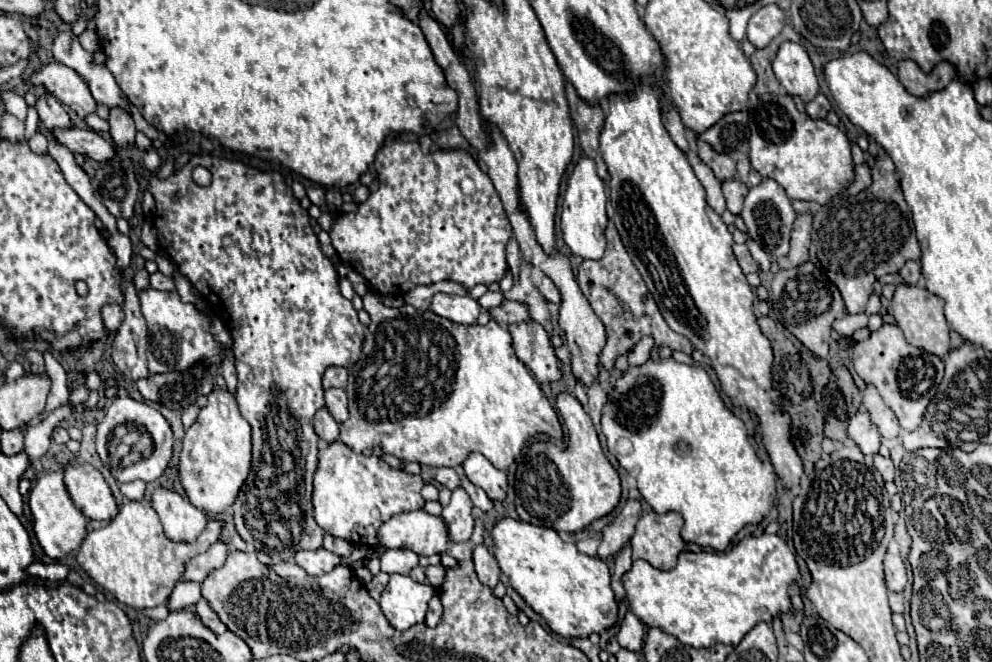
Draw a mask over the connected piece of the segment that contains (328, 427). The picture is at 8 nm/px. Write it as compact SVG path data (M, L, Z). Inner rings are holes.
M320 408L314 418L312 418L312 426L316 430L316 434L324 440L324 442L334 442L338 440L338 424L336 420L330 416L330 412L326 408Z

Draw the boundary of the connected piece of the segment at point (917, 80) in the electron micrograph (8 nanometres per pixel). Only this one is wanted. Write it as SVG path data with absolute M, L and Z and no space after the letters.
M912 60L898 62L898 80L914 96L928 96L930 92L942 90L954 76L956 68L950 62L938 62L932 72L922 72Z

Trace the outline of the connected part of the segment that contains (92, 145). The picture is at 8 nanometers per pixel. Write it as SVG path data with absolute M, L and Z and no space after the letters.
M68 128L68 130L52 130L52 134L58 138L60 144L70 148L74 154L84 154L96 162L108 162L116 156L114 146L94 130Z

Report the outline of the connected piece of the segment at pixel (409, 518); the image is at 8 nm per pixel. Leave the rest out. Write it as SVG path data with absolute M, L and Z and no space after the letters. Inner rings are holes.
M424 510L392 516L380 526L378 534L378 544L382 548L406 548L418 556L444 552L448 542L450 538L444 520Z

